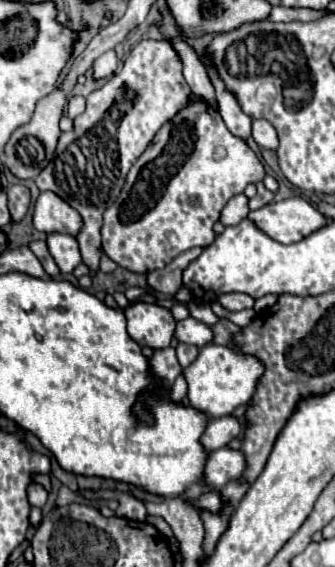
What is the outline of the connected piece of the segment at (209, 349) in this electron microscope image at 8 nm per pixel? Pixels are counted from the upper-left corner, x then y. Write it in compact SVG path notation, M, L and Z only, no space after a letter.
M210 343L202 347L198 359L190 367L184 369L184 377L188 381L190 405L196 407L198 411L208 413L210 417L230 415L234 413L236 407L248 403L254 397L264 371L266 367L258 357Z

